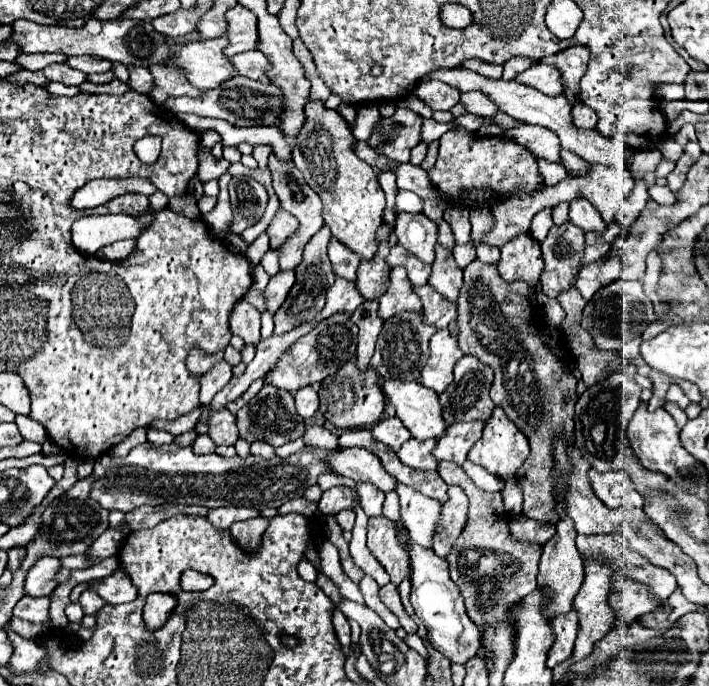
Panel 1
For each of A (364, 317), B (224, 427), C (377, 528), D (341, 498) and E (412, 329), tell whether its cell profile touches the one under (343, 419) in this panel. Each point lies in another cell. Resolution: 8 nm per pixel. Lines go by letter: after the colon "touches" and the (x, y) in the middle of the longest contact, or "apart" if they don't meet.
A: touches (358, 366)
B: apart
C: apart
D: apart
E: touches (375, 371)

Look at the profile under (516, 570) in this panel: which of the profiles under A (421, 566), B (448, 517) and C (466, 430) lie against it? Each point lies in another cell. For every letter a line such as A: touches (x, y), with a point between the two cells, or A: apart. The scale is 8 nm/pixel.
A: touches (462, 598)
B: touches (467, 515)
C: touches (452, 462)

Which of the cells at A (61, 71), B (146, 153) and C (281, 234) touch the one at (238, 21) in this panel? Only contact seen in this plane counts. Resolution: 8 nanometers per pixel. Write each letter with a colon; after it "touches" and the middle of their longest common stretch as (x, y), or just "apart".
A: apart
B: apart
C: apart

